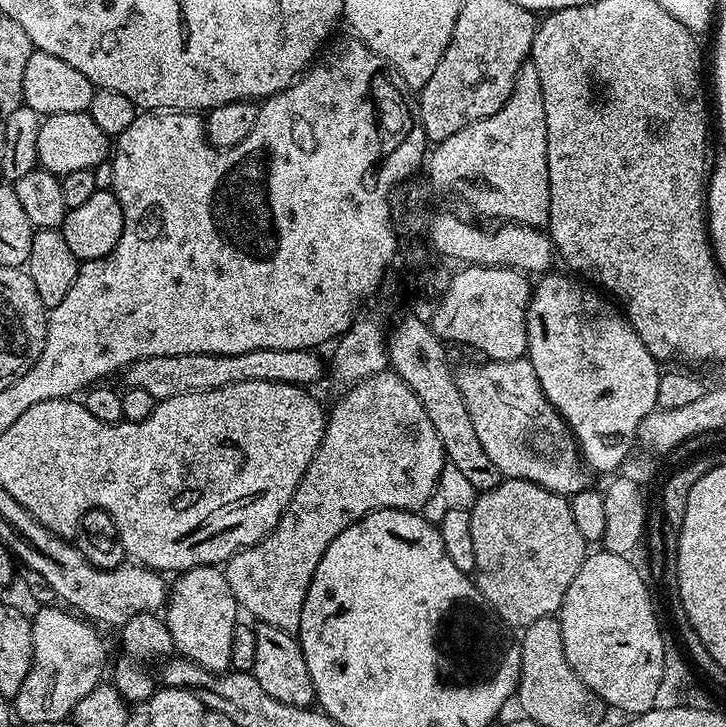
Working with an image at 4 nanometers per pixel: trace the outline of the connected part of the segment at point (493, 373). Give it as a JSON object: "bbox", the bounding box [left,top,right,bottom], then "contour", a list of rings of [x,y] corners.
{"bbox":[456,358,590,498],"contour":[[[526,358],[518,360],[489,360],[485,359],[484,364],[468,364],[464,369],[456,372],[456,384],[460,387],[460,393],[464,395],[466,406],[470,410],[470,418],[474,422],[474,430],[478,433],[478,442],[482,442],[482,447],[486,450],[486,455],[494,461],[494,466],[498,466],[501,477],[510,480],[525,480],[526,482],[534,482],[538,486],[542,486],[551,492],[557,492],[559,496],[567,496],[571,498],[574,493],[582,491],[589,487],[590,477],[589,469],[586,467],[585,461],[580,455],[580,445],[576,443],[576,436],[570,430],[570,426],[562,418],[562,414],[558,414],[558,410],[550,402],[550,398],[546,398],[546,394],[542,390],[542,386],[538,382],[538,374],[534,374],[534,366]]]}

